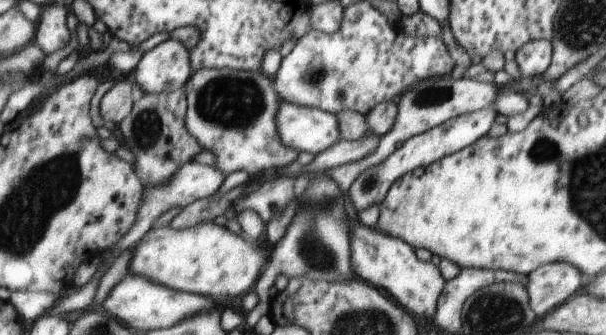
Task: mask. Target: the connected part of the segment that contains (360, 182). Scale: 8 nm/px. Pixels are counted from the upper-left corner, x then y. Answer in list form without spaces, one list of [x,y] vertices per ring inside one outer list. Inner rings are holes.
[[[492,108],[477,110],[466,115],[456,117],[454,120],[446,121],[445,124],[423,132],[412,137],[396,149],[382,164],[367,168],[350,185],[349,197],[355,212],[373,204],[380,204],[386,196],[389,186],[404,173],[413,171],[418,167],[431,165],[434,161],[440,160],[446,155],[458,152],[467,146],[474,144],[480,137],[486,136],[489,127],[494,124],[497,112]]]

